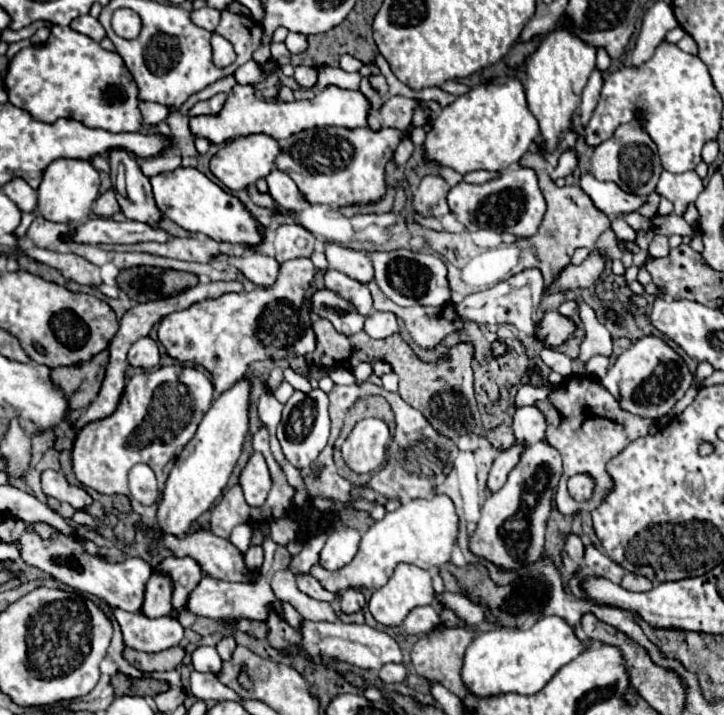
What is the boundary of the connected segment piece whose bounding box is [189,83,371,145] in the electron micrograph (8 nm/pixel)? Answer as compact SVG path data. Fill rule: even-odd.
M235 85L227 97L223 111L215 117L200 115L191 117L189 127L191 133L197 137L205 137L211 143L225 143L229 139L251 135L251 133L267 133L275 141L287 139L299 131L313 129L313 127L345 127L357 129L367 125L371 103L361 91L347 91L339 87L327 87L325 91L317 93L311 101L293 101L293 103L265 103L263 99L255 97L255 85Z

